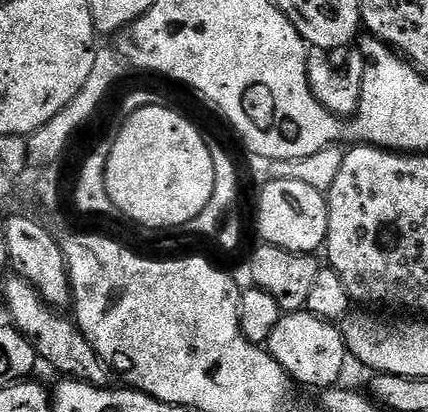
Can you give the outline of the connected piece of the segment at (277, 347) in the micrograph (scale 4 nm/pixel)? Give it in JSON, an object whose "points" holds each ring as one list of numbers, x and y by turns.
{"points":[[307,311,283,314,278,327,274,327,274,332,270,334,266,348,300,387,309,385,315,391,330,389,344,373,346,350,339,328,331,320,324,320]]}

